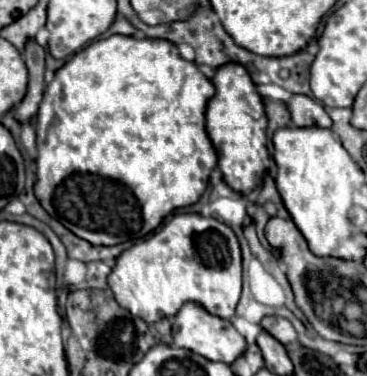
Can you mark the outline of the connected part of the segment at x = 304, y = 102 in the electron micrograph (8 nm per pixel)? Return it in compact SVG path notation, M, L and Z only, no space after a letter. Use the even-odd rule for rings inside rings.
M295 94L289 102L289 112L293 126L297 128L307 128L307 126L319 126L319 128L331 128L333 120L325 112L321 104L311 100L309 96L299 96Z

